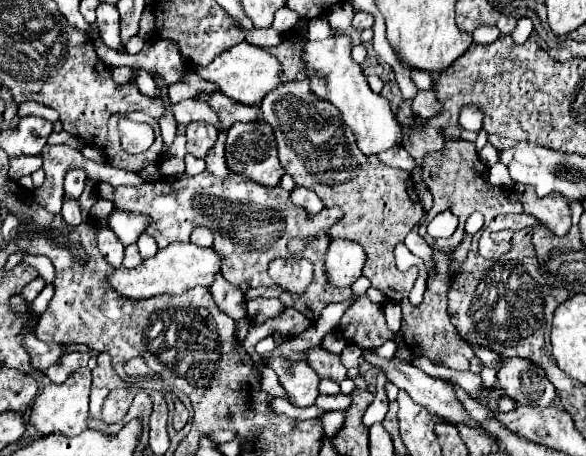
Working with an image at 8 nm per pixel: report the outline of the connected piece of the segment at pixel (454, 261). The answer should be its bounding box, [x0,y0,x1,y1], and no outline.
[401,233,475,371]

